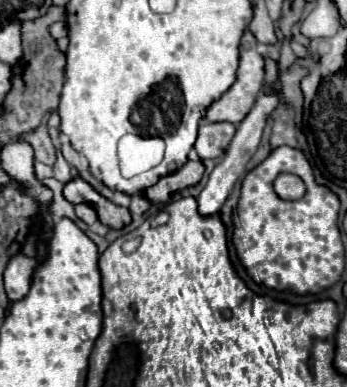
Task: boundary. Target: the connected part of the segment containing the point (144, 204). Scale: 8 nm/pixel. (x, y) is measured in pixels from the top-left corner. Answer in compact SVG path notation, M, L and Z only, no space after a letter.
M139 193L139 195L133 195L133 197L131 197L131 205L129 205L129 209L131 209L133 215L143 215L151 205L153 205L153 203L151 203L145 195Z

